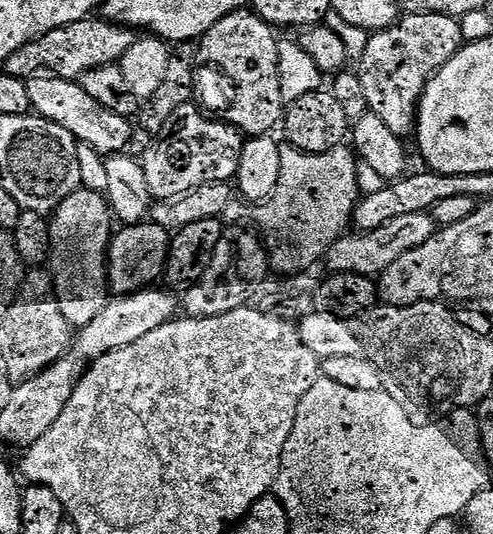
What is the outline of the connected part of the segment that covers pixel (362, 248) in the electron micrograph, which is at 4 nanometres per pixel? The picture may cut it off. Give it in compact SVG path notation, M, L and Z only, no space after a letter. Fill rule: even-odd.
M417 213L416 215L399 215L392 219L392 223L384 223L384 227L376 227L367 233L357 232L354 237L343 235L330 244L328 258L330 257L331 274L355 273L365 277L377 278L400 255L408 255L408 251L416 251L428 239L432 239L436 232L433 216L430 213Z

